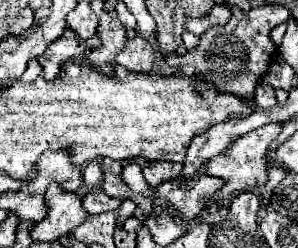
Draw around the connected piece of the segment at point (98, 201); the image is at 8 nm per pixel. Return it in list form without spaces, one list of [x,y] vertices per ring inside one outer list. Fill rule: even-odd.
[[[92,188],[82,198],[82,206],[88,214],[100,214],[108,210],[118,210],[122,204],[120,198],[110,198],[102,188]]]

